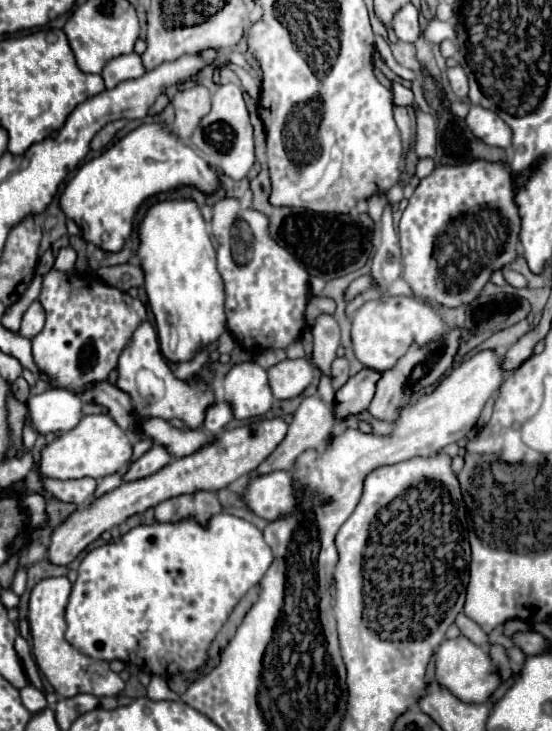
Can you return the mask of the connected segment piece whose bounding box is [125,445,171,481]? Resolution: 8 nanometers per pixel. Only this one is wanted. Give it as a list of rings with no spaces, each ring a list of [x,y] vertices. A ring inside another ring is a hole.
[[[153,445],[141,459],[137,459],[129,467],[129,471],[125,475],[125,481],[135,481],[135,479],[149,477],[149,475],[157,473],[159,469],[163,469],[167,463],[171,463],[169,453],[165,453],[165,449],[161,449],[161,445]]]

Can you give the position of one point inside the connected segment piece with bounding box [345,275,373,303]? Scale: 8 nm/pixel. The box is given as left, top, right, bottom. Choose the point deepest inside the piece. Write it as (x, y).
(364, 284)

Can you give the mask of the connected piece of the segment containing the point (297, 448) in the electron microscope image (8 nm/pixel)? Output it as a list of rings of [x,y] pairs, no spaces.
[[[305,397],[303,403],[299,405],[299,409],[293,415],[293,421],[289,423],[287,435],[281,441],[281,445],[277,445],[277,449],[257,467],[257,473],[271,473],[271,471],[289,471],[295,465],[295,459],[307,451],[307,449],[321,449],[325,447],[329,435],[335,431],[335,415],[333,409],[329,405],[325,405],[319,397]]]

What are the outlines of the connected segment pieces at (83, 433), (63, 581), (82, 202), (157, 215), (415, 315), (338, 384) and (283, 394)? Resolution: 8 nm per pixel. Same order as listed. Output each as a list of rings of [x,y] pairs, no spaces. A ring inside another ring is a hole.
[[[83,415],[79,425],[65,431],[41,449],[39,473],[49,479],[81,479],[93,477],[103,479],[127,467],[131,459],[131,439],[129,435],[109,417],[109,415]]]
[[[51,577],[39,581],[29,599],[29,627],[33,637],[33,655],[39,671],[47,677],[57,697],[73,697],[77,693],[89,693],[95,697],[115,697],[125,689],[123,679],[113,673],[107,661],[83,655],[73,645],[65,641],[65,607],[71,593],[71,583],[67,577]]]
[[[153,123],[137,127],[103,155],[83,163],[65,185],[59,205],[61,211],[81,227],[85,241],[99,245],[103,251],[119,251],[131,235],[139,205],[147,197],[179,185],[195,185],[209,195],[219,187],[219,179],[205,159],[183,145],[167,125]]]
[[[171,199],[151,205],[139,223],[137,257],[141,259],[141,267],[145,273],[145,291],[155,315],[161,353],[175,363],[193,359],[205,345],[217,341],[225,331],[223,279],[217,271],[215,249],[197,203],[193,199]]]
[[[381,297],[363,303],[351,319],[351,339],[355,357],[375,371],[391,369],[411,347],[411,343],[425,345],[445,333],[445,323],[431,309],[431,305],[415,301],[413,297]]]
[[[339,357],[333,361],[331,365],[331,383],[333,383],[333,389],[341,389],[349,379],[349,363],[345,357]]]
[[[283,359],[267,373],[275,399],[291,399],[309,387],[315,371],[307,359]]]

